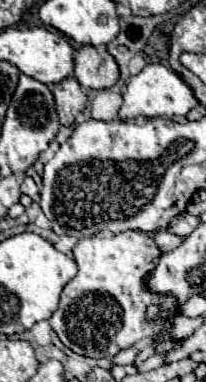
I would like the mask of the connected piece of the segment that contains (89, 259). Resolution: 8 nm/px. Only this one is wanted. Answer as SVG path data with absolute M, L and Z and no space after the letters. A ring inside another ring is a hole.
M119 232L107 238L81 238L77 246L73 248L79 272L75 278L63 288L61 302L55 314L49 318L49 324L61 338L61 342L71 348L73 352L89 358L113 358L117 352L133 346L141 338L151 338L155 332L159 332L163 320L171 314L175 314L175 298L167 294L149 294L149 288L145 286L145 276L155 270L155 264L161 256L161 250L155 246L155 240L145 232ZM155 304L159 306L159 320L153 320L147 316L147 308Z

